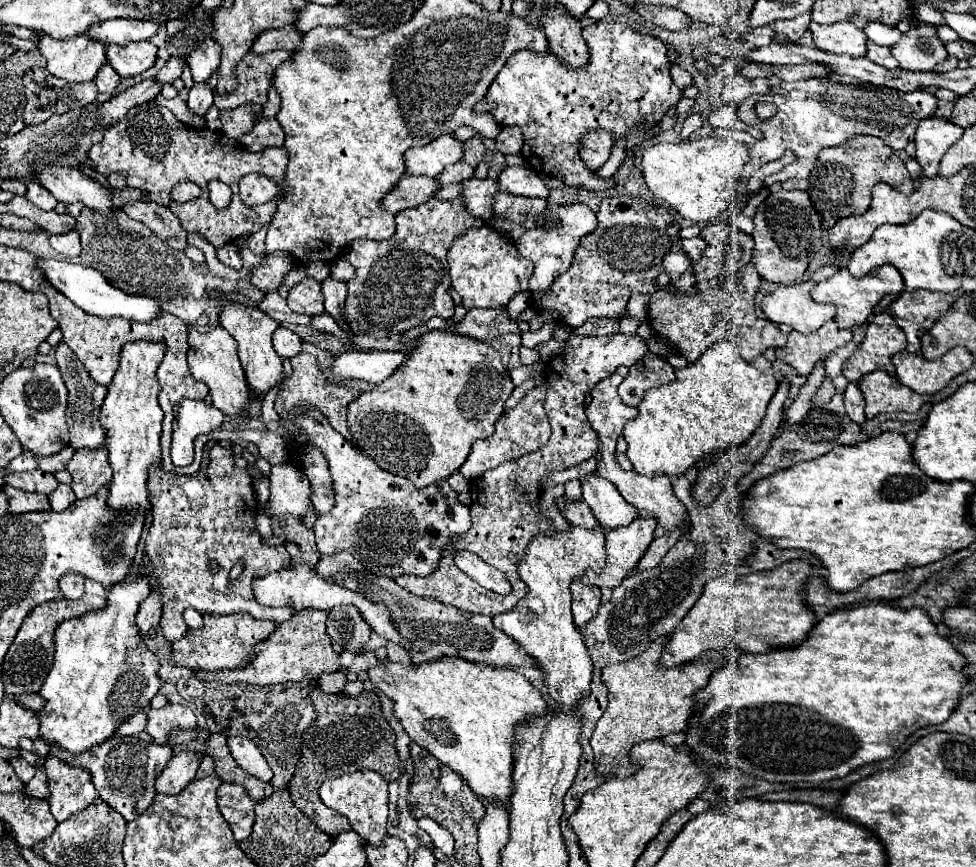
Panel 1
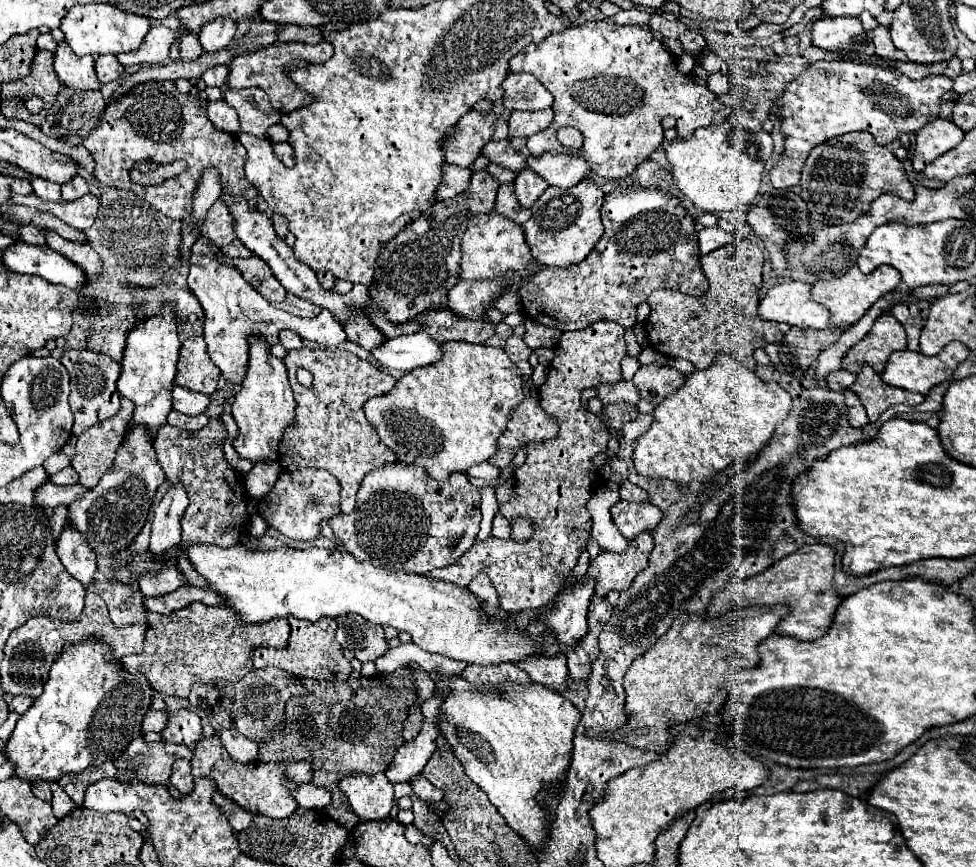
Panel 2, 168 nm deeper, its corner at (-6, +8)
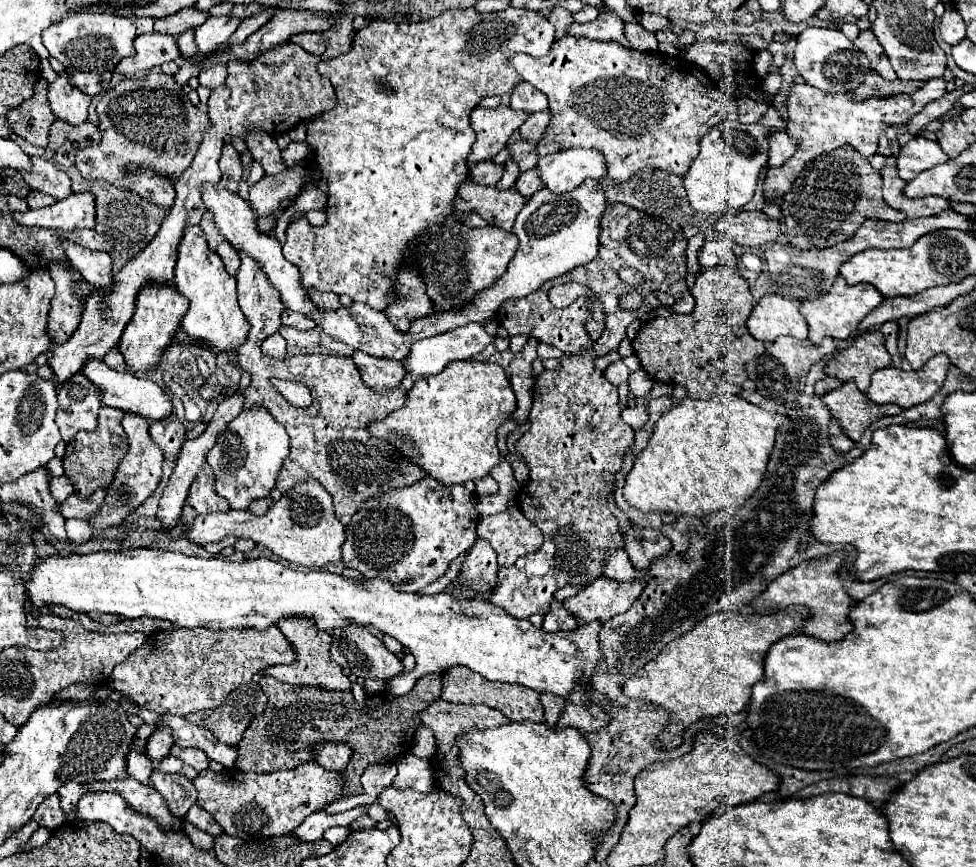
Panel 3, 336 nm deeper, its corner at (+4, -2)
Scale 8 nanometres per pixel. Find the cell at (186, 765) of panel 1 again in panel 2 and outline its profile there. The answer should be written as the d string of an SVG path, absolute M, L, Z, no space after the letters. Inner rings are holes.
M176 760L172 766L172 776L170 776L170 784L180 792L180 794L190 794L192 792L192 774L190 774L190 760Z

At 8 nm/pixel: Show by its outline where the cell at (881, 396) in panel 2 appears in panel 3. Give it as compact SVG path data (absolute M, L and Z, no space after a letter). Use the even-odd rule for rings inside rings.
M846 382L846 396L834 396L834 400L830 400L832 418L838 420L842 432L848 434L848 438L854 442L860 440L862 432L872 422L880 420L882 416L896 416L900 412L902 408L896 404L874 404L864 392L856 388L854 382Z

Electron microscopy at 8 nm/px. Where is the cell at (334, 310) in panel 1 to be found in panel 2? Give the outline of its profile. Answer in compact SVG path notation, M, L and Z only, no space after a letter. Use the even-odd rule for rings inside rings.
M354 316L354 320L348 320L344 324L344 332L346 332L348 340L356 342L364 350L372 350L378 344L382 344L382 340L384 340L382 332L378 332L378 328L370 328L370 324L366 324L366 320L362 320L362 316Z

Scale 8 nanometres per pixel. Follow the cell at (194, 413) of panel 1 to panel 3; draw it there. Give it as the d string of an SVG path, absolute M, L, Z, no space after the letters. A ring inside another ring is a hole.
M90 358L90 360L84 362L82 374L90 382L94 382L94 386L100 390L100 398L102 398L104 406L120 408L124 412L134 412L134 414L140 414L140 416L150 418L150 420L162 420L162 418L168 418L174 412L170 396L158 384L154 384L152 380L136 378L132 374L120 374L114 368L106 366L102 360L96 360L96 358Z

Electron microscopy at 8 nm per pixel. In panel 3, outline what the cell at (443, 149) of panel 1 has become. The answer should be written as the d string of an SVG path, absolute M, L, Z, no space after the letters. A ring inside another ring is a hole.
M510 106L498 108L476 108L472 112L472 128L476 130L476 144L468 156L468 164L478 164L482 160L494 158L508 142L508 138L524 124L528 118L522 110L512 110Z

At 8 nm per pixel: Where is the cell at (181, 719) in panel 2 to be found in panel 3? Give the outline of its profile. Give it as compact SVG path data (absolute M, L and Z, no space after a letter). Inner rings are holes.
M178 744L172 746L172 756L180 758L182 762L190 764L192 768L196 768L198 772L202 770L208 770L208 756L202 752L202 750L194 750L194 748L180 748Z

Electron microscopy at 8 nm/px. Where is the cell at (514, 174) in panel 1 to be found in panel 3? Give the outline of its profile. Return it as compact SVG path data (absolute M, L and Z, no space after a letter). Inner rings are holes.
M570 148L542 156L536 168L544 180L544 186L556 194L574 190L586 178L606 176L604 154L588 148Z

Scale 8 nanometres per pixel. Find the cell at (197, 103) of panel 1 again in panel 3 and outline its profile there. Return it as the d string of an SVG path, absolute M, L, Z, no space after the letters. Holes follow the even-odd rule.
M212 66L212 70L204 70L198 78L200 78L202 86L208 86L210 90L214 90L214 88L224 84L226 76L228 76L226 74L226 66Z

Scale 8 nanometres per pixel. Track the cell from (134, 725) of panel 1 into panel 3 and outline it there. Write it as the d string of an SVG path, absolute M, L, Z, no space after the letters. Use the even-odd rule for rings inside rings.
M158 728L150 738L148 738L148 744L146 744L146 750L148 750L148 758L154 760L154 762L160 762L162 758L166 758L170 754L170 748L174 744L174 738L172 738L172 730L166 728Z

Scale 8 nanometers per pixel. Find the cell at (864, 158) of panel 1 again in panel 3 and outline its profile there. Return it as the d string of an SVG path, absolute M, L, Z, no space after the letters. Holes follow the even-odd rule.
M842 146L810 160L796 182L782 196L782 222L788 244L810 250L830 248L854 236L864 220L902 222L904 212L892 210L882 198L882 176L852 146Z

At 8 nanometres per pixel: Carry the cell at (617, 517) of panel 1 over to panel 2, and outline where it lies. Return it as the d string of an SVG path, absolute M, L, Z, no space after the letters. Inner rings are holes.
M620 500L618 504L614 504L614 508L610 508L610 514L620 534L628 540L646 528L654 530L662 518L662 510L652 502L630 504L626 500Z

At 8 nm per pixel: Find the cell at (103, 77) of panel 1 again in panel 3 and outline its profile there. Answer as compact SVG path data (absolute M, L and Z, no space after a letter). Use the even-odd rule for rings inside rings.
M72 72L70 74L70 82L72 86L76 86L78 90L82 90L84 94L88 96L96 96L104 90L108 90L108 84L110 84L110 76L108 72L104 74L92 74L92 72Z

